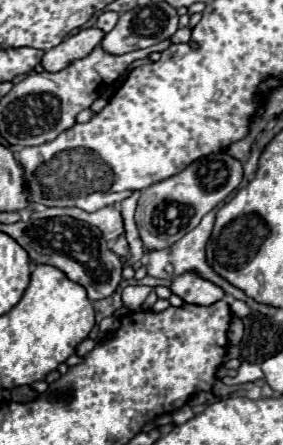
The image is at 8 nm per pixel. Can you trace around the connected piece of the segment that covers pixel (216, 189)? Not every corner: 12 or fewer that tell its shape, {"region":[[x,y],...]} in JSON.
{"region":[[211,153],[141,191],[145,253],[169,249],[243,179]]}

